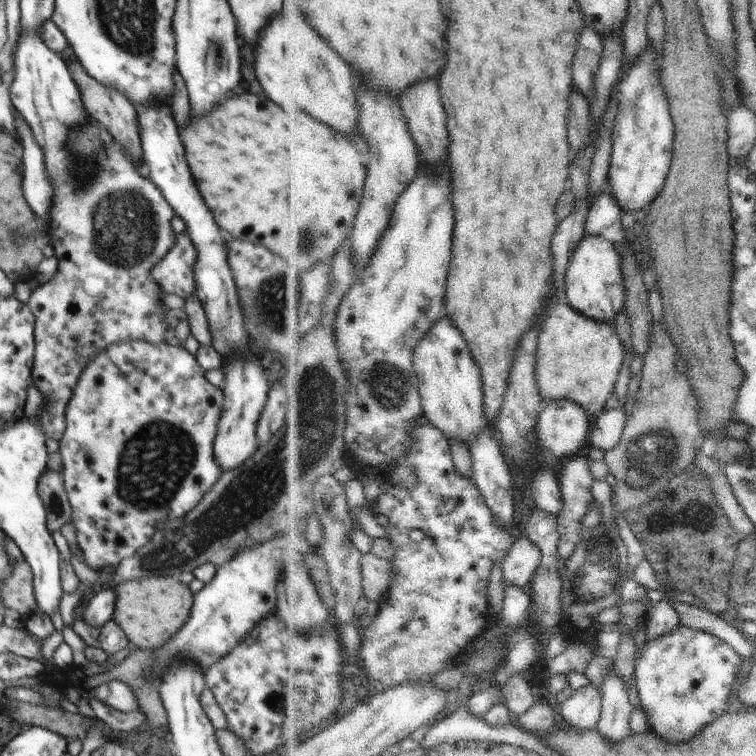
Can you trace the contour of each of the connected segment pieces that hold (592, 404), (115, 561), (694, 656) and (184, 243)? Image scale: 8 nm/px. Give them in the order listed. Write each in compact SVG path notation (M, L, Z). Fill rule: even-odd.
M565 292L560 304L550 312L550 318L544 324L537 354L536 376L545 405L570 398L584 406L588 414L598 414L599 417L615 394L626 350L622 338L618 336L616 324L596 324L596 320L576 312Z
M125 340L106 346L92 358L82 370L78 384L72 390L72 398L66 406L64 436L59 440L59 453L62 458L62 477L68 502L72 506L72 524L76 528L76 542L83 561L92 570L100 571L107 567L117 567L122 560L131 557L138 549L154 536L158 529L166 528L170 520L184 517L206 496L206 493L220 476L220 466L214 458L213 444L222 416L224 395L223 389L212 385L205 377L205 370L198 364L197 358L184 346L173 346L169 343L148 344L142 340Z
M684 625L678 626L674 632L654 642L647 642L638 655L635 680L641 707L648 716L651 730L658 736L662 736L667 743L668 740L684 742L684 740L692 740L692 736L696 736L704 726L708 726L710 722L718 720L722 714L726 713L732 684L736 680L736 674L740 670L743 659L740 658L740 654L736 654L736 651L726 640Z
M186 232L178 233L174 246L168 250L164 260L160 260L150 272L150 276L160 284L164 293L186 298L195 294L194 264L196 248Z

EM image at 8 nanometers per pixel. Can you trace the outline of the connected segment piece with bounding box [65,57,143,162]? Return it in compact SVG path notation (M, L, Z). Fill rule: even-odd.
M75 57L65 59L89 117L96 119L112 135L113 140L116 140L134 160L143 162L140 124L138 124L137 110L134 104L122 92L118 92L114 86L106 86L106 84L100 84L98 80L94 80Z

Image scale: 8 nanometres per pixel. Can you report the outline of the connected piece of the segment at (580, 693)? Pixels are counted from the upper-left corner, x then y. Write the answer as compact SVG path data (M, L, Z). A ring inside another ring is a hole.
M594 684L580 688L566 700L560 711L563 718L580 730L594 730L601 722L603 710L603 691L600 692Z

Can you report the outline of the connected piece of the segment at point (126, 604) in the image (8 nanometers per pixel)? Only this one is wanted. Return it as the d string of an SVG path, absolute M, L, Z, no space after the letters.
M177 576L129 580L118 584L115 590L116 610L112 619L138 649L158 648L162 640L174 636L174 632L188 620L193 594L188 585L182 583Z

